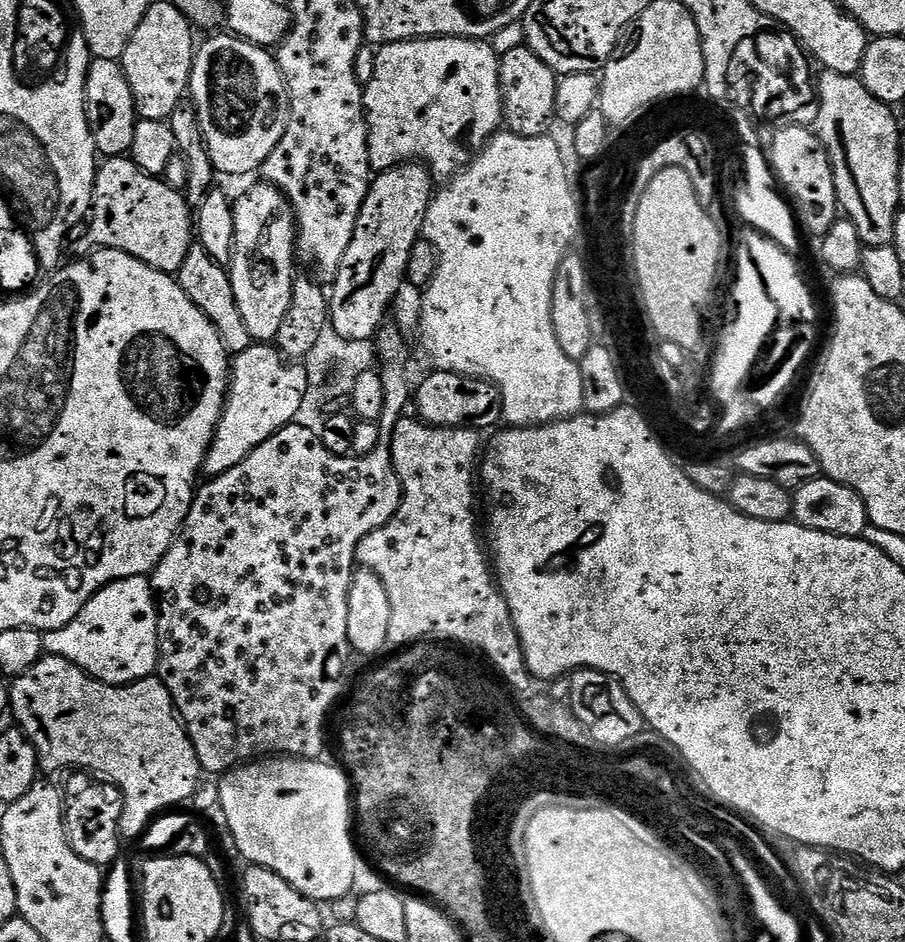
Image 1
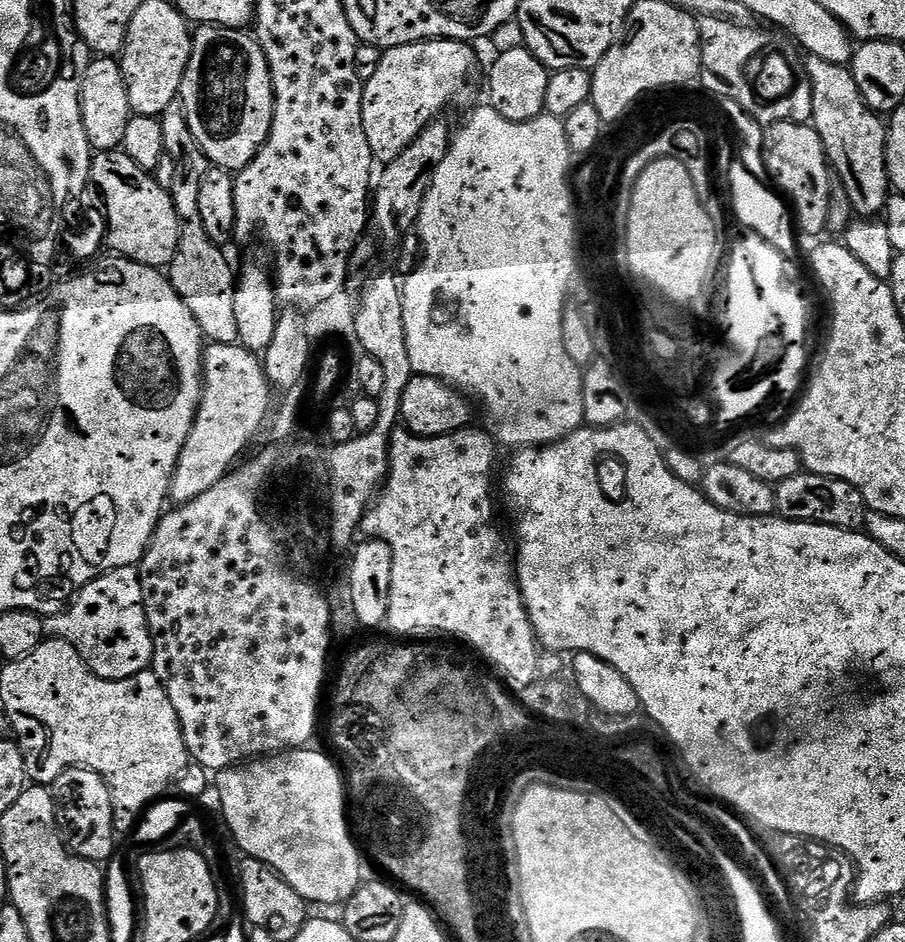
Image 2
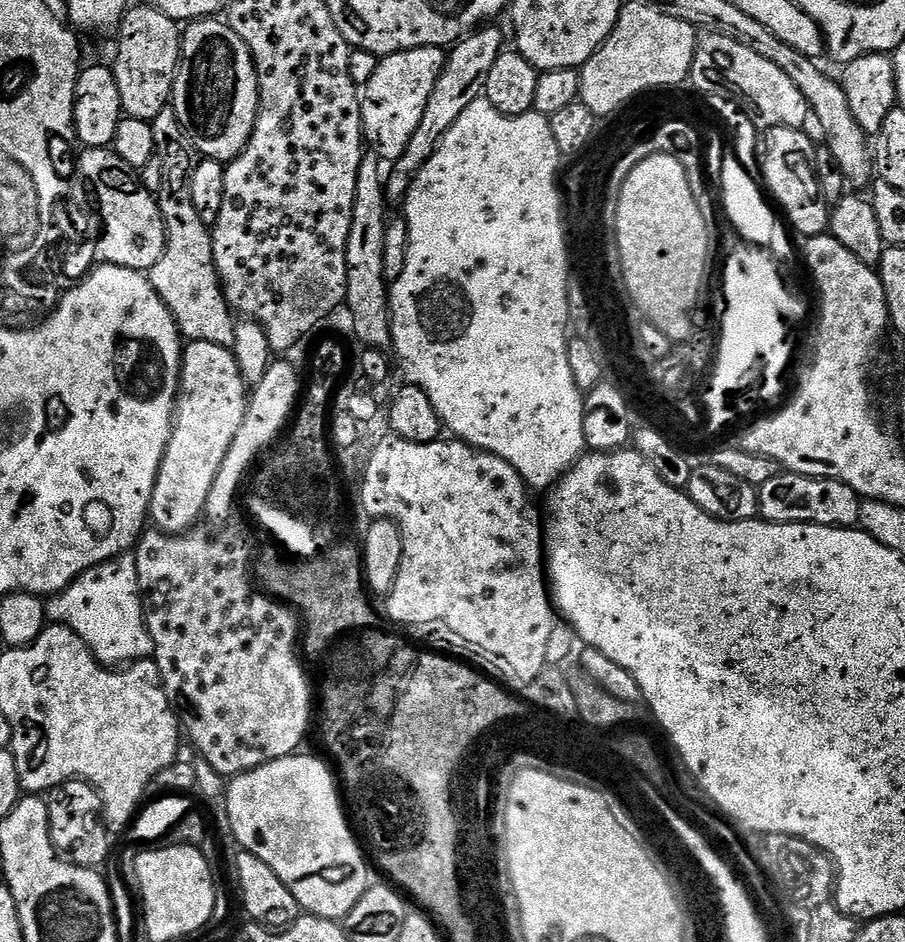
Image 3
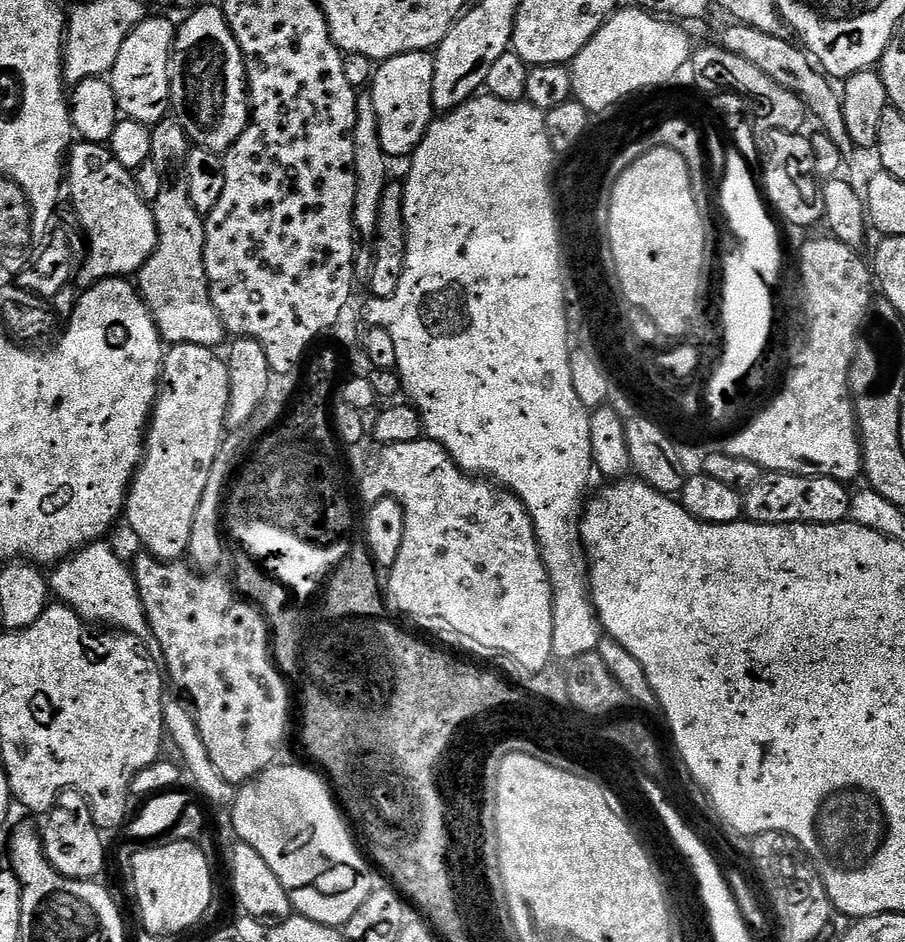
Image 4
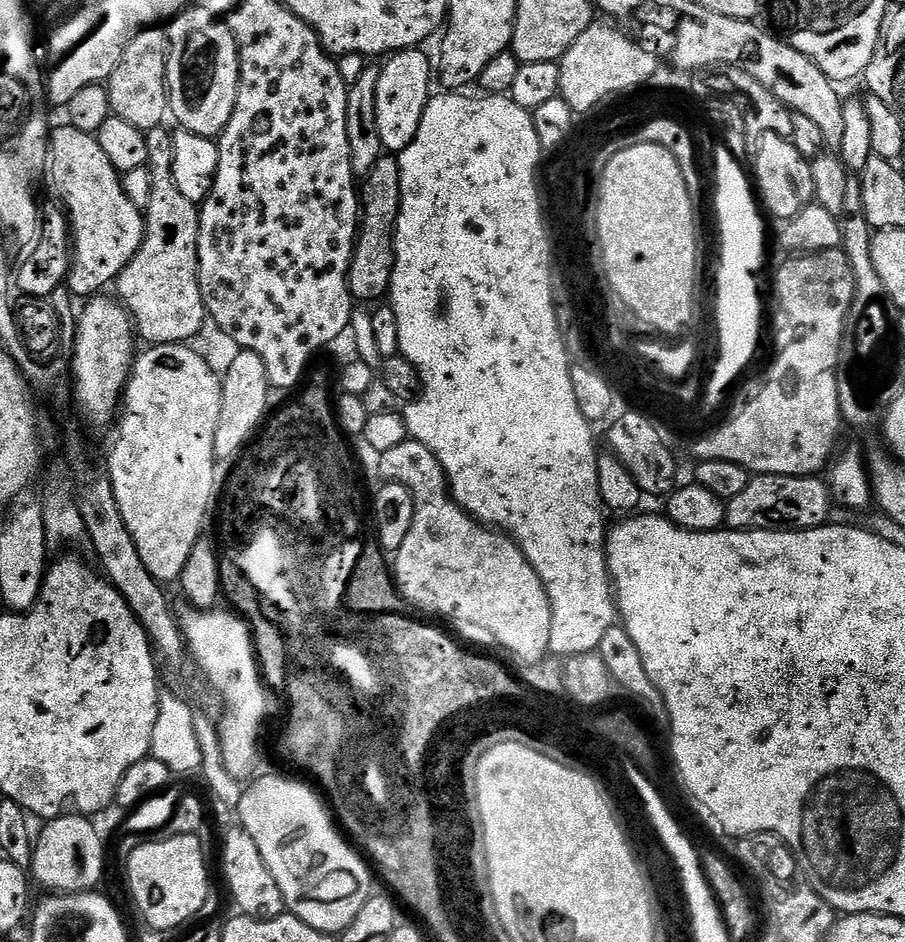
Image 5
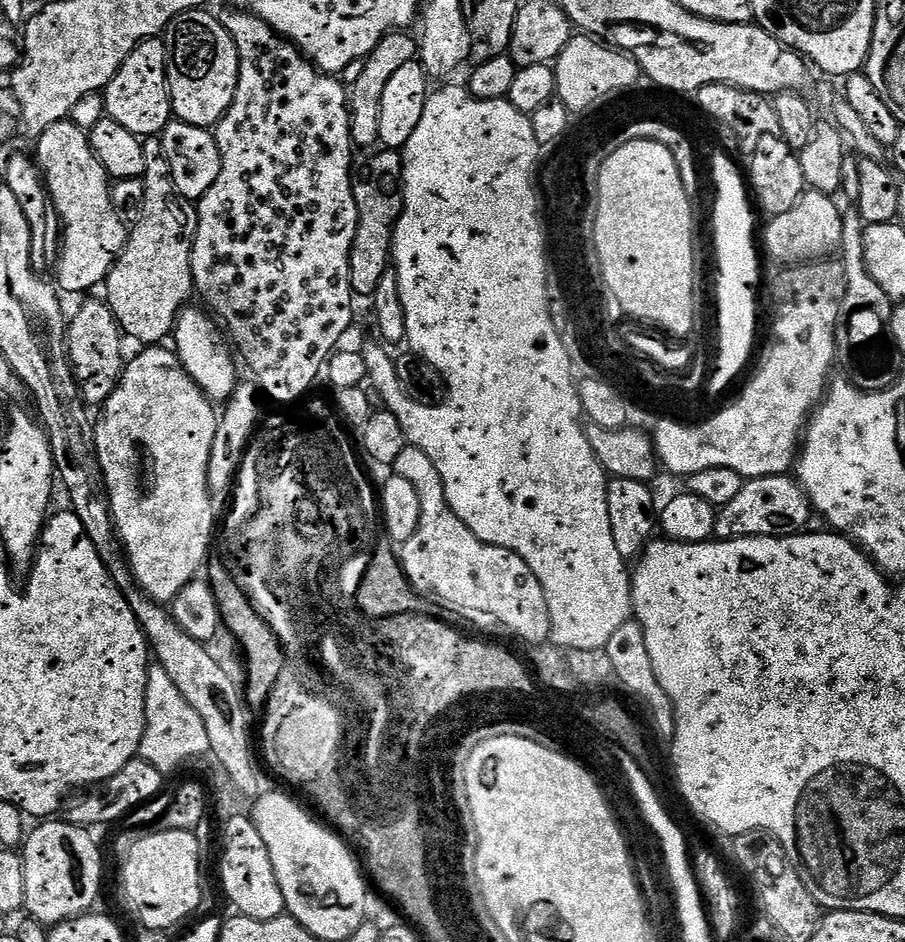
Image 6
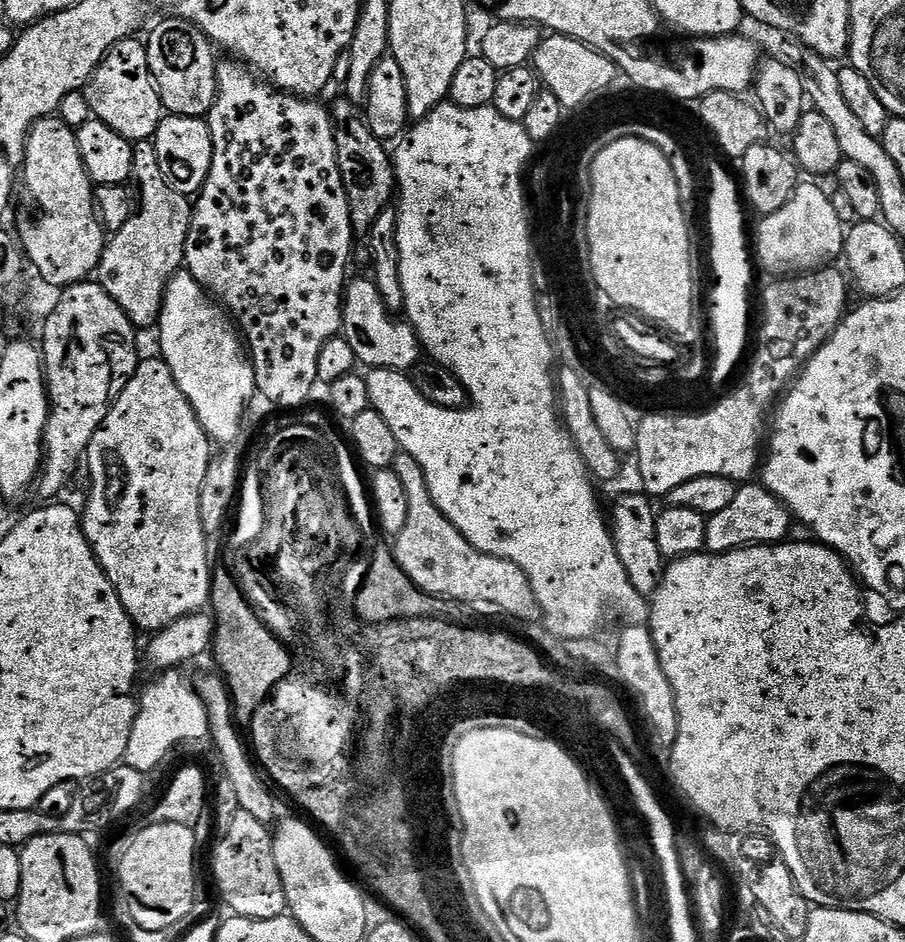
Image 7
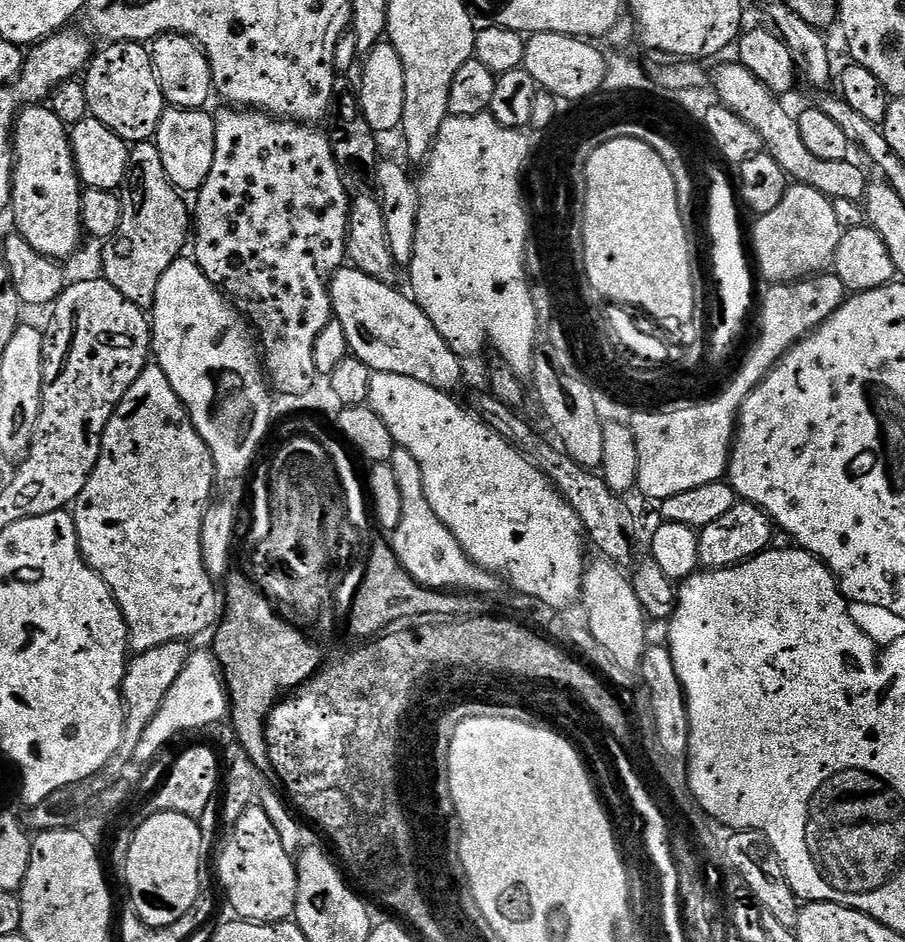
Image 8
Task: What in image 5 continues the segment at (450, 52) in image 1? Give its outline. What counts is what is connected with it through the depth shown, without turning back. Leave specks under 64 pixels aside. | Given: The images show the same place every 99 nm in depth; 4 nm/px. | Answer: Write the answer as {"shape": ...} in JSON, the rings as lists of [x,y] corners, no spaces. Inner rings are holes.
{"shape":[[[420,48],[391,53],[384,62],[378,78],[378,134],[382,134],[385,153],[399,154],[414,142],[418,134],[422,114],[434,92],[434,64]]]}

